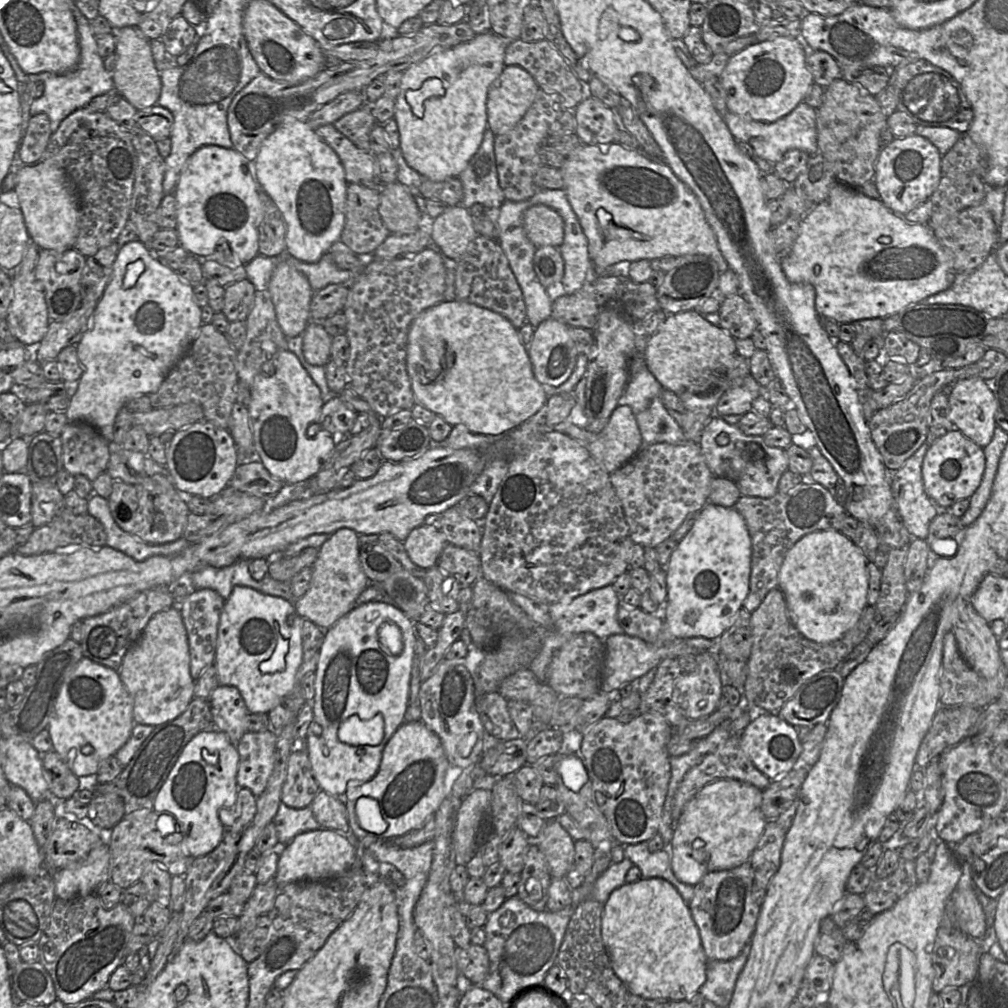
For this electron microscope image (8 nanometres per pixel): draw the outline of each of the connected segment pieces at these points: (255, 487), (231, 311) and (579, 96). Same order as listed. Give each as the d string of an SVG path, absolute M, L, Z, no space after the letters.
M261 461L248 464L237 464L229 486L262 498L274 496L285 485L274 478L263 466Z
M247 278L225 286L222 312L229 322L247 319L254 293L255 287Z
M519 38L508 42L504 64L523 68L533 77L540 89L548 93L558 93L562 97L564 110L574 110L586 96L589 96L586 84L579 80L565 58L545 39L537 42L525 42Z

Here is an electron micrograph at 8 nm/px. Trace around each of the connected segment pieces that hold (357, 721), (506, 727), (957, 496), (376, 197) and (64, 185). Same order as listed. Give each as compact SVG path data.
M382 714L368 720L352 715L340 725L338 730L339 740L353 746L380 745L384 734L384 718Z
M499 691L488 693L480 698L478 711L484 728L490 735L501 741L520 738L520 733L508 709L508 699Z
M952 429L928 448L922 463L924 490L938 508L947 508L962 499L969 499L979 487L985 470L983 448Z
M349 183L347 186L345 224L340 240L357 256L372 256L390 235L379 212L381 190L382 186L377 190L359 183Z
M54 160L22 164L16 173L14 189L30 240L39 249L73 248L78 235L79 196L65 170Z

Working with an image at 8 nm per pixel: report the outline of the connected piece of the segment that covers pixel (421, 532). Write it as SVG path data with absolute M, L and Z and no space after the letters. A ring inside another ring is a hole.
M426 524L413 529L403 543L412 562L424 570L437 566L440 555L448 544L441 530Z

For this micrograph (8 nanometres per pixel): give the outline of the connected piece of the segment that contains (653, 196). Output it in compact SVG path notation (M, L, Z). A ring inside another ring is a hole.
M620 143L580 144L559 168L564 191L588 240L588 251L597 274L622 261L640 259L654 261L665 256L702 254L713 259L719 271L730 269L709 226L704 211L694 193L663 161L656 161L646 153L626 148Z

